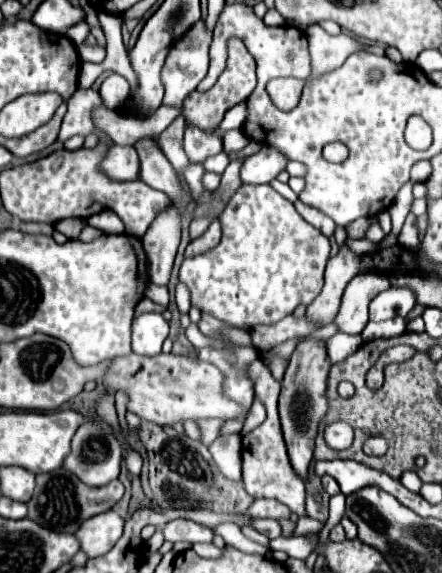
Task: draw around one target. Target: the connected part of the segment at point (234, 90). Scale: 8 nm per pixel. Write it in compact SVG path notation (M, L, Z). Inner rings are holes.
M230 37L228 39L228 61L226 61L226 69L222 71L222 75L218 77L216 85L212 89L208 89L206 93L198 93L194 91L192 95L188 95L184 107L182 107L182 113L186 117L186 123L194 123L196 127L202 127L204 131L216 131L220 119L224 117L224 113L246 101L250 97L250 93L254 91L256 87L256 63L254 63L254 57L248 55L244 43L238 39L238 37Z

